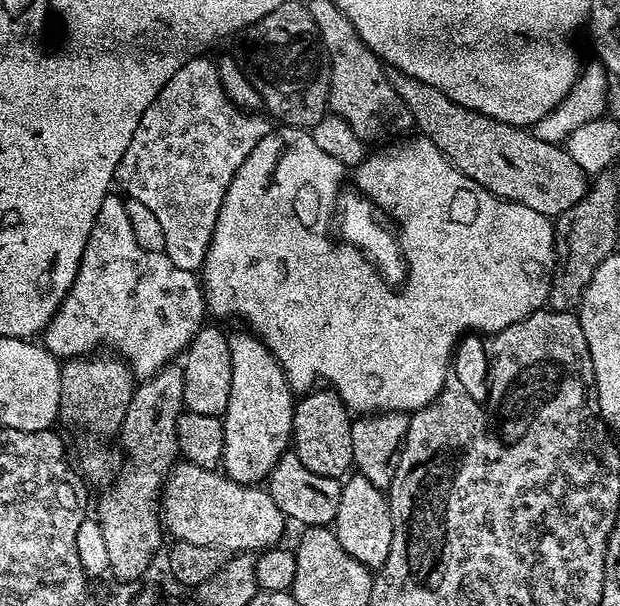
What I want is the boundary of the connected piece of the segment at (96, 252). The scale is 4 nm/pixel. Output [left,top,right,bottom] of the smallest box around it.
[41,193,205,377]

